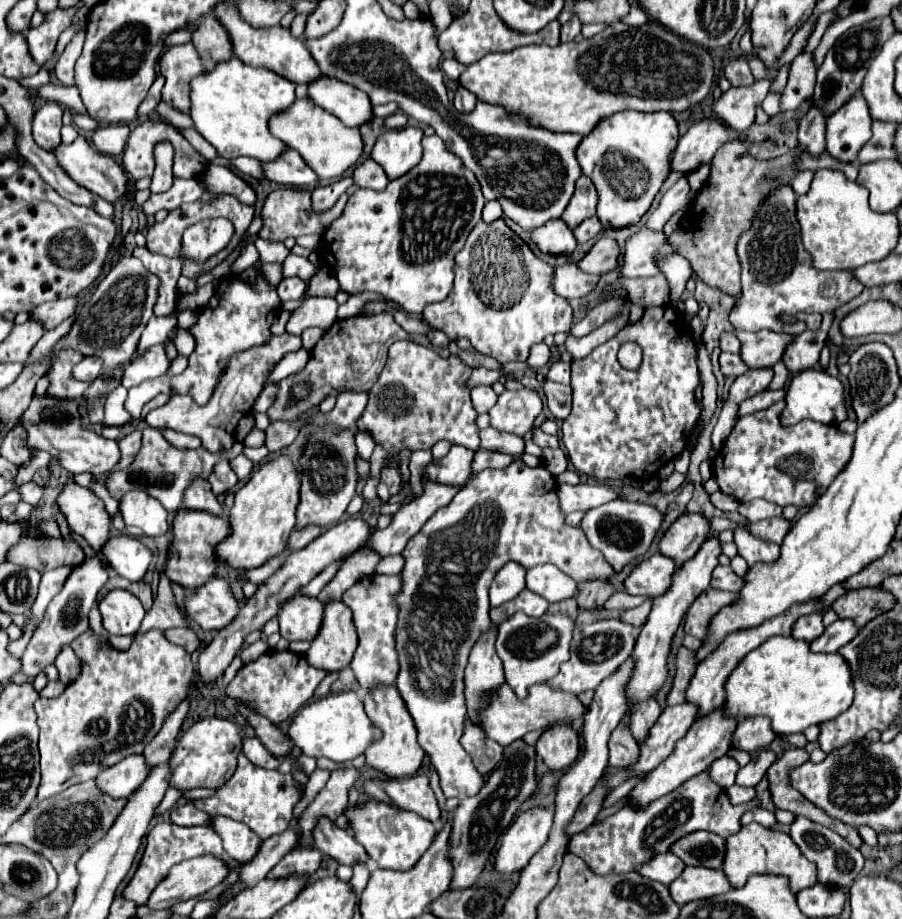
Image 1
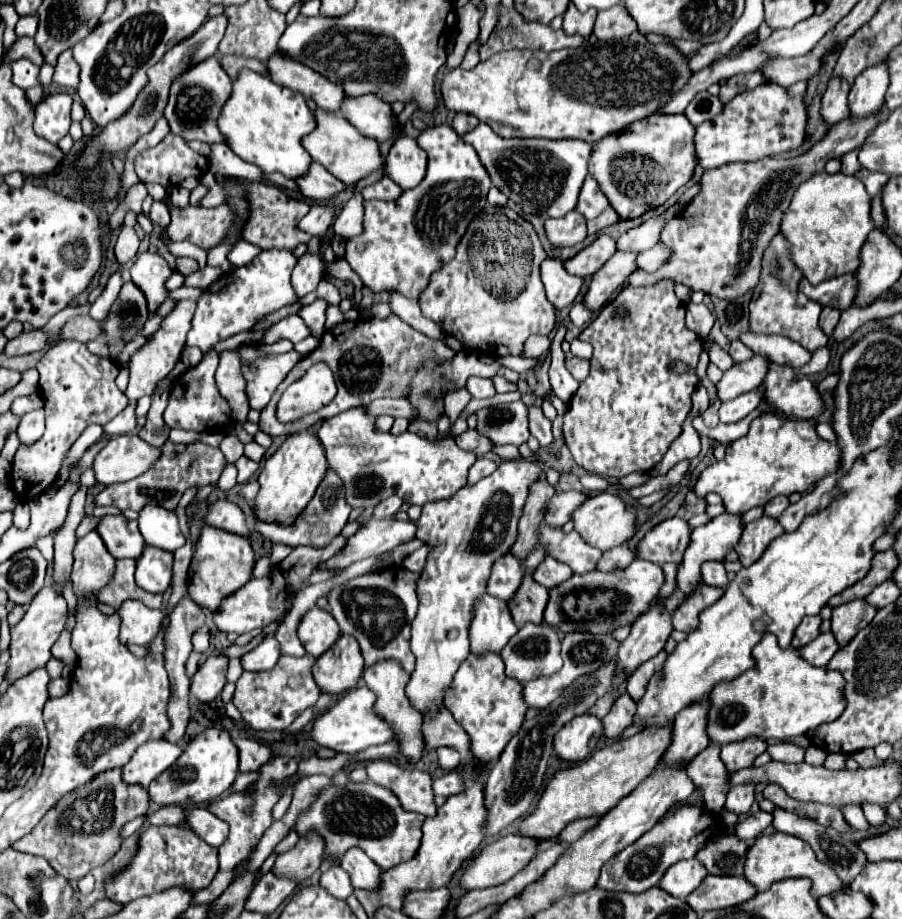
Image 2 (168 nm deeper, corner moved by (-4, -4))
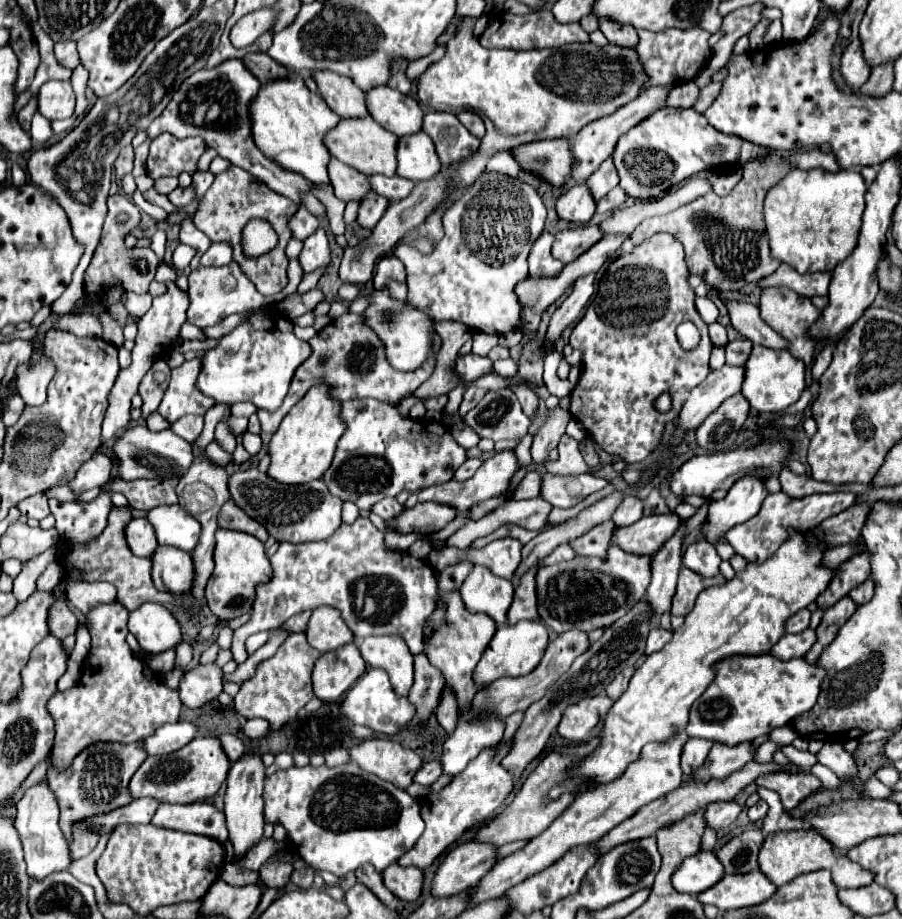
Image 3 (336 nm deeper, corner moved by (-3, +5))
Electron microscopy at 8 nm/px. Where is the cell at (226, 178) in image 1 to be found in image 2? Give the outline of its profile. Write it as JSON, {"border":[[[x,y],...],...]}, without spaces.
{"border":[[[206,172],[206,174],[202,176],[202,182],[208,182],[210,192],[202,198],[200,206],[204,206],[204,208],[214,208],[214,206],[220,206],[220,204],[228,198],[228,196],[226,196],[226,190],[214,180],[214,174],[212,174],[212,172]]]}

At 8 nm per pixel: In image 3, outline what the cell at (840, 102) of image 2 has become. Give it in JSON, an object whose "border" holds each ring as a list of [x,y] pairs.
{"border":[[[859,39],[851,41],[847,45],[847,49],[843,51],[839,71],[851,91],[857,91],[869,79],[871,69],[869,69],[869,65],[865,65],[865,59],[863,59],[863,53],[859,47]]]}

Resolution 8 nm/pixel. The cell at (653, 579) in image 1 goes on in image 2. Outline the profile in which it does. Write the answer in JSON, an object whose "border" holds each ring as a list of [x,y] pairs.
{"border":[[[636,558],[626,570],[600,572],[592,570],[586,574],[572,574],[566,582],[550,590],[550,600],[544,610],[544,622],[558,630],[560,634],[570,632],[590,632],[590,634],[610,634],[612,630],[632,624],[638,614],[646,612],[650,602],[658,596],[664,584],[662,568],[654,562]]]}

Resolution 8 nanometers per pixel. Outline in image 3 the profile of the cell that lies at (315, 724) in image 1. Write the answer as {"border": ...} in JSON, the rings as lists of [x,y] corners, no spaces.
{"border":[[[369,669],[345,693],[345,697],[339,703],[339,713],[347,717],[353,725],[365,725],[375,733],[383,733],[383,735],[395,735],[405,727],[405,721],[413,717],[413,705],[409,703],[407,697],[397,697],[393,693],[389,677],[383,669]]]}

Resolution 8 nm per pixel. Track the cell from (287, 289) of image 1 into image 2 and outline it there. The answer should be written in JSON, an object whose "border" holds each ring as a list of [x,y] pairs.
{"border":[[[306,252],[302,258],[298,258],[298,264],[294,266],[292,272],[292,286],[300,298],[312,292],[322,278],[324,278],[324,260],[320,254]]]}

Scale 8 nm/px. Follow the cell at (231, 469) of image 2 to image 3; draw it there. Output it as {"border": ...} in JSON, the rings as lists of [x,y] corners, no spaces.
{"border":[[[227,419],[217,425],[217,429],[215,429],[215,441],[217,441],[229,455],[233,455],[233,451],[235,451],[235,447],[237,447],[237,439],[229,433]]]}

